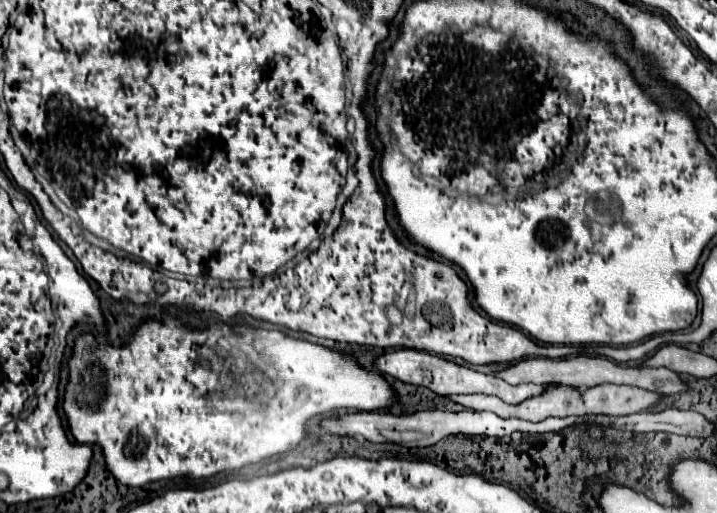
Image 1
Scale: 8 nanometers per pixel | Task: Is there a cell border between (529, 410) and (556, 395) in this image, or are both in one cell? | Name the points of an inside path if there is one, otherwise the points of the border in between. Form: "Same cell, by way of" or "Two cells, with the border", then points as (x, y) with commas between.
Same cell, by way of (542, 409)

